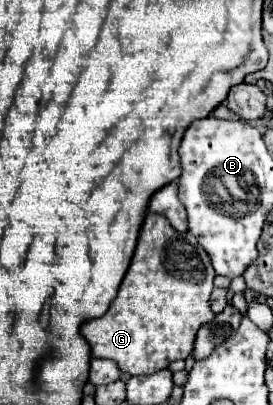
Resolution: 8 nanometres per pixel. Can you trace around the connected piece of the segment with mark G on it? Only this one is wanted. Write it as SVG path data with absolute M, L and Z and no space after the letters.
M148 212L118 296L104 316L82 324L80 332L92 348L92 356L118 362L126 376L154 374L172 360L188 358L198 328L214 318L208 306L214 276L210 258L192 234L178 234L164 216Z

